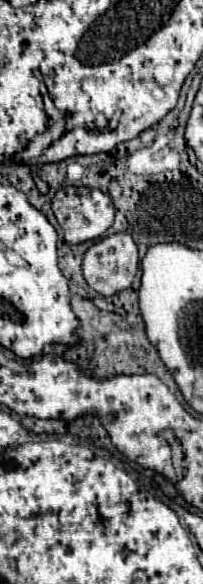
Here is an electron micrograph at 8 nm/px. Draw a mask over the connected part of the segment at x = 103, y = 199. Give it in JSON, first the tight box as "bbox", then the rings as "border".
{"bbox":[52,187,114,243],"border":[[[64,187],[60,189],[52,199],[54,215],[64,231],[64,239],[68,243],[84,243],[92,239],[100,239],[114,221],[114,205],[108,195],[104,195],[100,189],[88,189],[88,187]]]}

